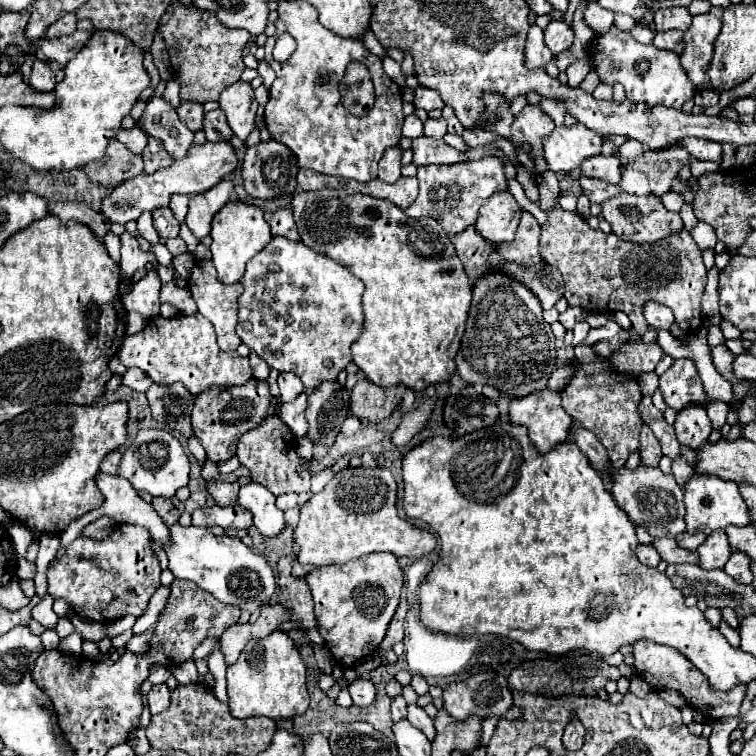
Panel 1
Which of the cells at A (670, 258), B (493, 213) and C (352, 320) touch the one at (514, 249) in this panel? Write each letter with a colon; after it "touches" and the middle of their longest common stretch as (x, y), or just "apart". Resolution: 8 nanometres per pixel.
A: touches (538, 244)
B: touches (516, 230)
C: apart

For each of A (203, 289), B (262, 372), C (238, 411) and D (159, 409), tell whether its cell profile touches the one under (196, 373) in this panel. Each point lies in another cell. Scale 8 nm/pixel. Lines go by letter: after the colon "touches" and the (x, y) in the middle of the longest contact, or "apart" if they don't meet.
A: touches (215, 334)
B: touches (250, 367)
C: touches (223, 386)
D: touches (174, 383)

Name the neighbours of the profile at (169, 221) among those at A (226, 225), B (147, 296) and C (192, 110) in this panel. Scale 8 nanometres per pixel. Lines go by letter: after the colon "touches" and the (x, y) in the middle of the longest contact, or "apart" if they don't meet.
A: apart
B: apart
C: apart

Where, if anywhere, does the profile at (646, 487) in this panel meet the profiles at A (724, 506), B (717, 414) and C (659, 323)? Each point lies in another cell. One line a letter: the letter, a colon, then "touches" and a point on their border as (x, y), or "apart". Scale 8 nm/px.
A: touches (684, 508)
B: apart
C: apart

